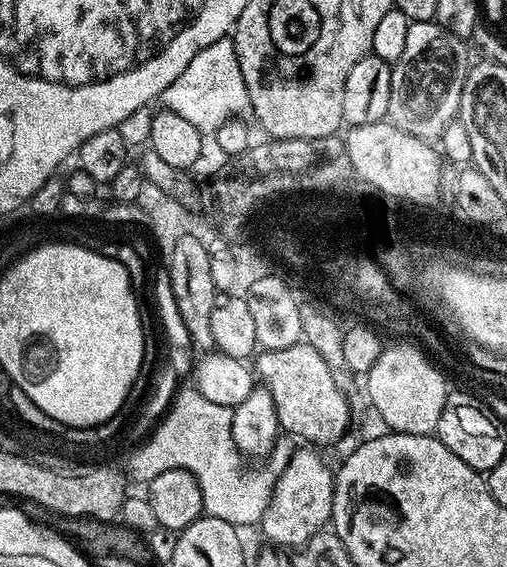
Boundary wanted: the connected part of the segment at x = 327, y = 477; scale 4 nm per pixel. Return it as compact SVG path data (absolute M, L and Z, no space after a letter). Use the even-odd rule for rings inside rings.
M311 446L292 451L291 460L275 483L275 493L271 495L271 504L263 515L264 541L287 550L295 550L313 538L313 534L328 527L333 506L335 472L323 461L322 451Z

